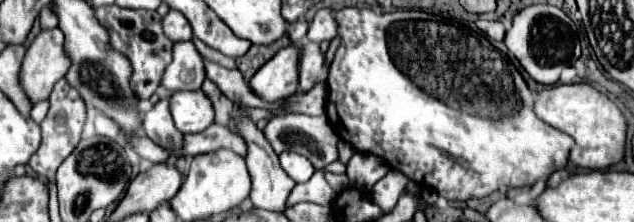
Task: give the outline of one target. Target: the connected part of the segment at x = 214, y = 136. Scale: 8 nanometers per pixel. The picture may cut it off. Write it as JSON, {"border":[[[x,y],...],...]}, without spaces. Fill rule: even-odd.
{"border":[[[210,125],[206,131],[200,131],[194,135],[184,135],[184,145],[182,145],[184,157],[194,157],[200,153],[218,151],[218,149],[232,149],[243,158],[247,154],[244,139],[239,135],[232,135],[228,127]]]}

